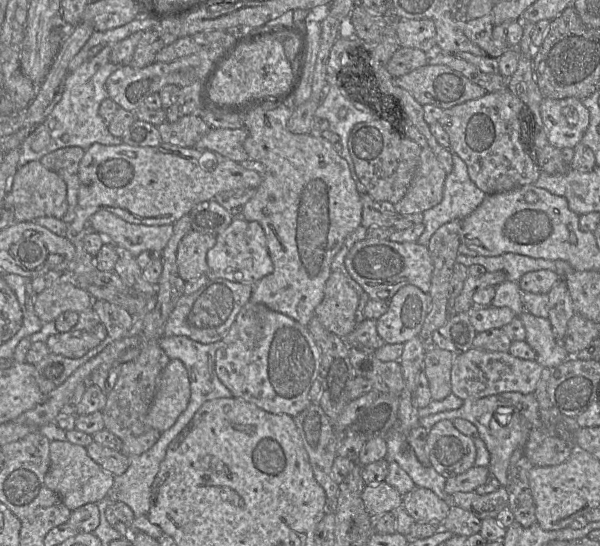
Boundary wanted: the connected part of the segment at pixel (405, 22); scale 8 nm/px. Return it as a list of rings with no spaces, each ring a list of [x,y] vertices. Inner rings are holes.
[[[396,19],[400,47],[416,48],[426,53],[437,49],[436,27],[431,19]]]

